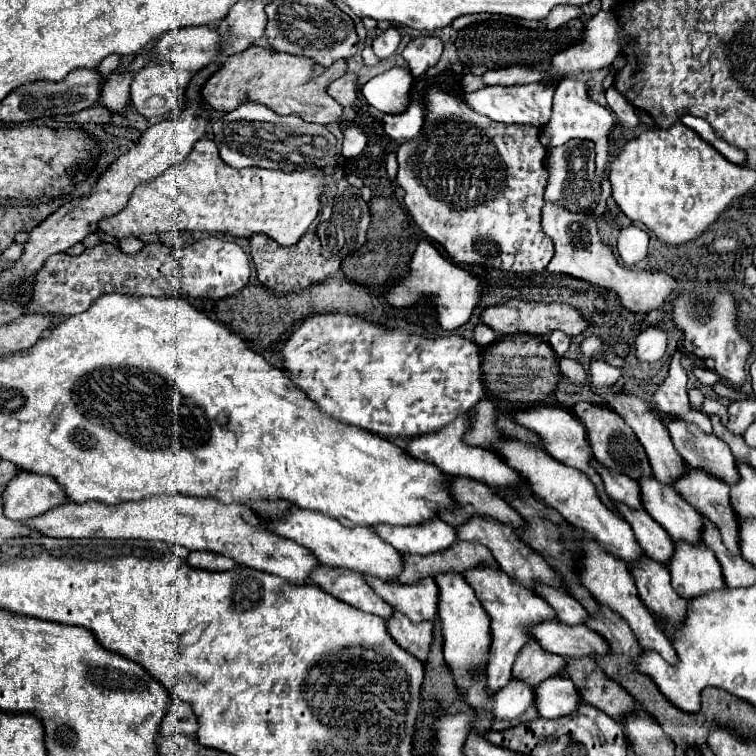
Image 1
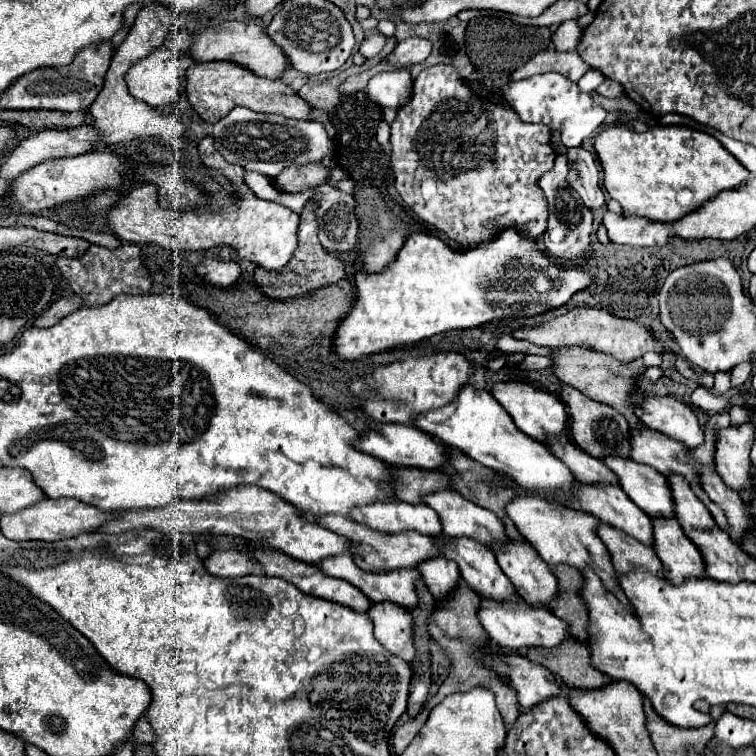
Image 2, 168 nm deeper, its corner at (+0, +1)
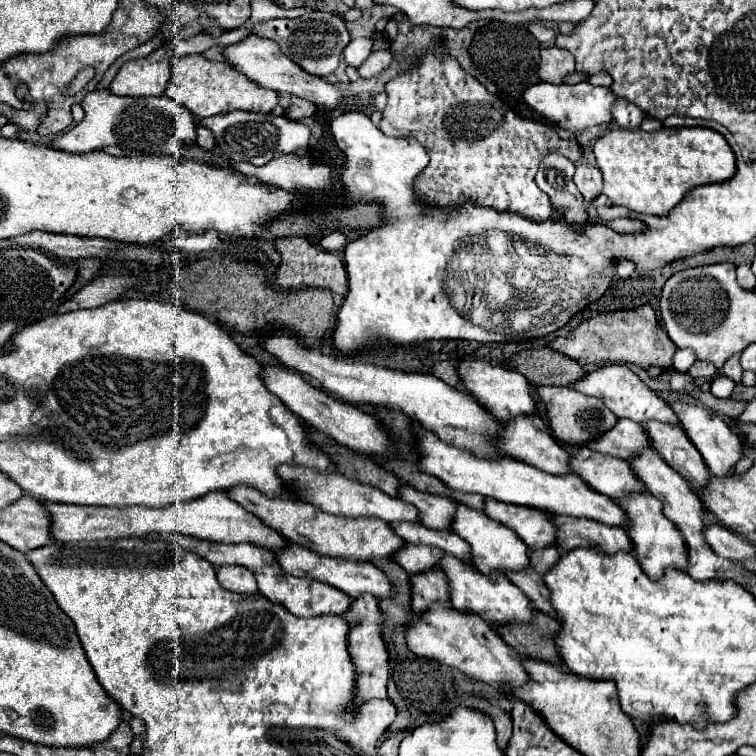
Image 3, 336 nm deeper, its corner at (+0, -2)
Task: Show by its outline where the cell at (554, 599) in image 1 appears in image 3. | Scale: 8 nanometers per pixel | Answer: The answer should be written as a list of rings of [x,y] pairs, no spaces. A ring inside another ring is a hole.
[[[459,503],[457,509],[455,509],[455,515],[453,515],[451,531],[457,533],[463,541],[469,543],[469,547],[471,547],[471,563],[481,573],[523,571],[525,567],[529,567],[529,555],[527,555],[529,549],[525,547],[525,543],[509,527],[493,521],[491,517],[487,517],[485,513],[477,511],[477,509],[471,509],[471,507]]]

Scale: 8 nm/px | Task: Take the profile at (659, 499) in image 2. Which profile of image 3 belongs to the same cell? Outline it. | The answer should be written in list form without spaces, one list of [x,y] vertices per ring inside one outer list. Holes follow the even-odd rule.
[[[579,447],[579,451],[571,453],[569,467],[581,477],[581,481],[587,483],[587,487],[611,499],[623,497],[625,491],[645,491],[645,487],[633,475],[631,465],[619,457]]]

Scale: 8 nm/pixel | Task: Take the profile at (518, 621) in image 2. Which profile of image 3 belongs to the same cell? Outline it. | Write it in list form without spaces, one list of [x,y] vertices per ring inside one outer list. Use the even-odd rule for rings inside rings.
[[[443,553],[443,557],[439,559],[439,567],[443,569],[449,581],[449,597],[455,609],[477,613],[481,619],[485,619],[491,625],[507,625],[507,621],[529,621],[531,603],[525,597],[525,593],[521,593],[521,589],[509,583],[507,577],[499,573],[483,575],[475,567],[469,567],[465,561],[459,561],[449,553]]]

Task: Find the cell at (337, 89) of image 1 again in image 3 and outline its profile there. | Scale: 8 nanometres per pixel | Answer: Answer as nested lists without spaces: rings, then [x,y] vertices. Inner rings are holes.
[[[291,97],[291,105],[285,109],[285,117],[299,121],[299,119],[311,117],[315,111],[317,111],[317,107],[309,105],[309,101],[305,101],[301,97]]]

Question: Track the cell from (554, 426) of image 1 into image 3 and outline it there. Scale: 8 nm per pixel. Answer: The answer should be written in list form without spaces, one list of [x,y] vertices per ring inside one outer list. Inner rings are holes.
[[[461,357],[457,361],[455,371],[457,371],[459,379],[463,381],[465,389],[475,397],[475,401],[485,411],[489,411],[493,417],[497,417],[499,421],[509,421],[509,417],[535,413],[535,401],[529,393],[529,383],[525,381],[525,377],[521,377],[521,373],[505,369],[501,365],[491,365],[491,363],[485,363],[485,361],[477,361],[473,357]]]

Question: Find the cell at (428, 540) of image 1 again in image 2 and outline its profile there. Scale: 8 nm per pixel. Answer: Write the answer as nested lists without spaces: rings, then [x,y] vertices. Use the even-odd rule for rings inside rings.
[[[393,502],[393,506],[361,506],[349,518],[383,534],[415,530],[425,536],[439,536],[443,532],[439,516],[427,504]]]

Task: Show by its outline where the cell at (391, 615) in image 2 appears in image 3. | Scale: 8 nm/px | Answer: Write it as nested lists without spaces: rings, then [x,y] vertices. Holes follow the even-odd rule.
[[[363,593],[361,597],[355,597],[353,603],[349,605],[347,613],[341,615],[347,625],[349,625],[349,633],[347,633],[347,651],[351,657],[351,663],[355,665],[355,699],[351,701],[341,717],[345,721],[351,721],[355,717],[355,713],[359,711],[361,703],[367,703],[369,699],[385,699],[387,697],[387,679],[389,679],[389,657],[387,657],[387,649],[383,645],[383,637],[381,637],[381,611],[377,605],[377,597]],[[357,615],[357,619],[355,619]],[[357,621],[357,623],[355,623]]]

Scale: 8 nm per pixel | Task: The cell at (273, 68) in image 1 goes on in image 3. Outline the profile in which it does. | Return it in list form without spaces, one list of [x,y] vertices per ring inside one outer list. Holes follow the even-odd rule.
[[[187,55],[187,57],[175,59],[171,81],[167,85],[167,95],[171,95],[177,103],[185,105],[199,119],[237,111],[237,109],[271,113],[279,105],[279,95],[275,91],[269,91],[257,85],[255,81],[247,79],[233,65],[211,61],[211,59],[205,59],[203,55]]]

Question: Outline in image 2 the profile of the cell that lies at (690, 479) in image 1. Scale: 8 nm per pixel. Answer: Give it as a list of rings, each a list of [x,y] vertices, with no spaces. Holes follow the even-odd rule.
[[[719,412],[719,414],[713,414],[713,416],[709,416],[709,420],[705,422],[705,442],[699,446],[699,448],[695,448],[695,450],[691,450],[691,448],[687,448],[687,446],[683,446],[683,444],[679,444],[677,440],[671,440],[671,438],[665,438],[663,434],[657,434],[655,430],[649,430],[649,428],[643,428],[641,432],[633,432],[631,430],[631,434],[633,434],[633,454],[631,454],[631,458],[635,460],[635,462],[641,462],[641,464],[647,464],[647,466],[651,466],[651,468],[655,468],[657,472],[661,472],[661,474],[681,474],[689,484],[691,484],[691,490],[697,494],[697,498],[709,508],[709,512],[711,512],[711,516],[715,518],[715,522],[717,522],[717,526],[721,528],[721,530],[729,530],[729,526],[727,526],[727,520],[725,520],[725,514],[723,514],[723,510],[719,510],[719,506],[715,506],[715,502],[711,502],[709,500],[709,496],[705,494],[705,490],[703,490],[703,486],[701,486],[701,482],[699,482],[699,470],[703,470],[703,468],[711,468],[711,470],[715,470],[715,432],[717,430],[721,430],[721,428],[727,428],[729,426],[729,414],[727,412]]]

